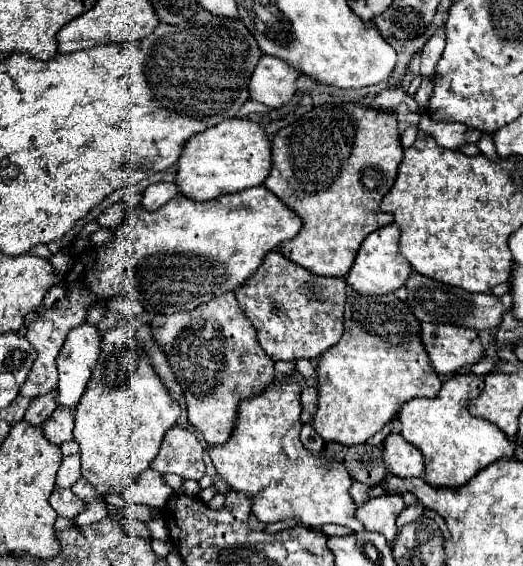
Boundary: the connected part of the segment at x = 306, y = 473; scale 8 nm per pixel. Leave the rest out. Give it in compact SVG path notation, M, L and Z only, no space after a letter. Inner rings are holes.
M278 377L270 383L262 395L242 401L238 411L238 423L234 427L234 439L230 443L218 445L210 449L210 459L216 467L218 477L232 489L250 495L252 513L262 523L276 523L298 519L300 525L322 527L326 523L346 525L354 531L362 531L364 525L356 519L356 503L350 497L352 477L350 473L336 461L324 461L308 453L300 443L300 403L298 403L298 387L294 383L278 383Z

